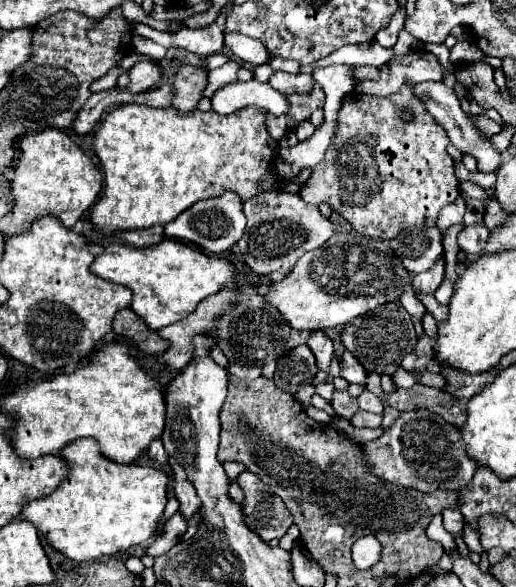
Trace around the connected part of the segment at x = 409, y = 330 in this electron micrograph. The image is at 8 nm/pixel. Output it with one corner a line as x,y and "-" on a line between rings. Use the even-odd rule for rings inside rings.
400,302
374,308
372,312
368,312
368,316
360,316
360,320
346,324
340,340
344,348
348,348
356,356
356,360
364,366
366,372
378,372
378,374
394,374
400,368
402,358
416,348
412,318
400,306

